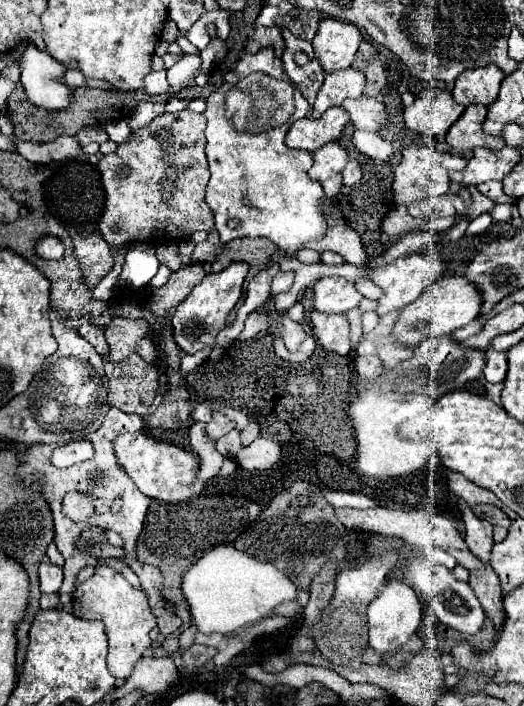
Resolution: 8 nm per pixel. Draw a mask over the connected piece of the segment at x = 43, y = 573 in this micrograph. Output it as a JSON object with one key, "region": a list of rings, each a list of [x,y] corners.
{"region":[[[40,563],[40,591],[42,593],[58,593],[62,585],[62,569],[52,563]]]}

